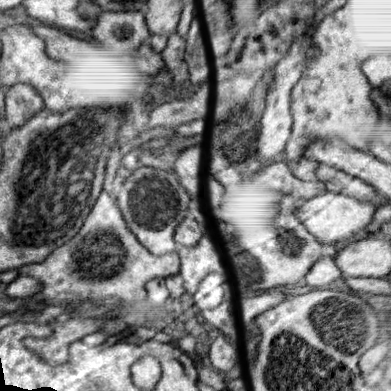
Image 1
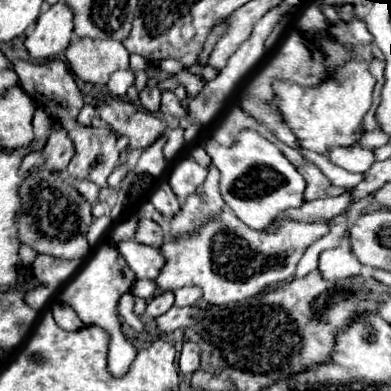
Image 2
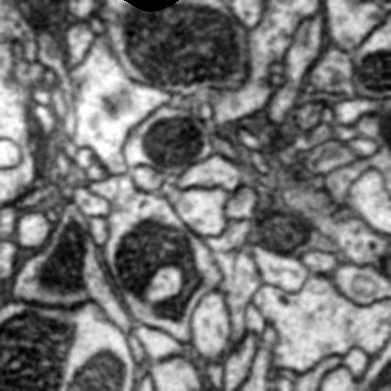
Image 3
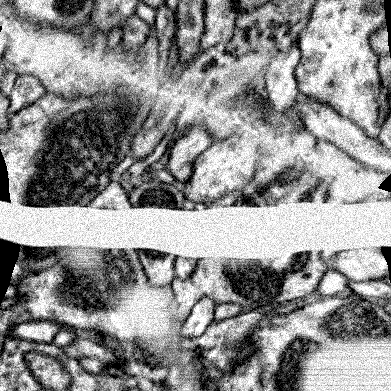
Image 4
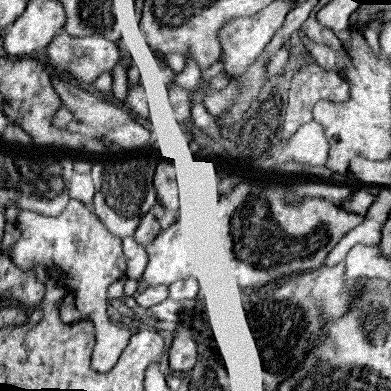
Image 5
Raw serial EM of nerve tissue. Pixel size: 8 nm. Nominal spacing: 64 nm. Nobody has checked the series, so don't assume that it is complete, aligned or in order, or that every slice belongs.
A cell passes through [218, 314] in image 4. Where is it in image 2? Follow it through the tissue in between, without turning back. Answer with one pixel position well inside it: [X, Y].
[190, 296]

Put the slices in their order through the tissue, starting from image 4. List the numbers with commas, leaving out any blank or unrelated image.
4, 1, 3, 5, 2

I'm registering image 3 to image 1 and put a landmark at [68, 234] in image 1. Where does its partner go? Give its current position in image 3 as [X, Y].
[137, 69]

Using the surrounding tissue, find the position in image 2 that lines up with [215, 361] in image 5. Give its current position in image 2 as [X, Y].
[218, 358]

